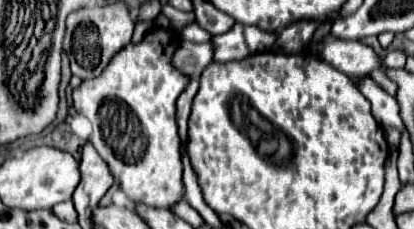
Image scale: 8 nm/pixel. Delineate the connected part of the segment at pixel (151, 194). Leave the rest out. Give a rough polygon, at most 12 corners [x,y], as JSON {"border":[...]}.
{"border":[[151,29],[73,89],[133,207],[185,195],[173,65]]}

